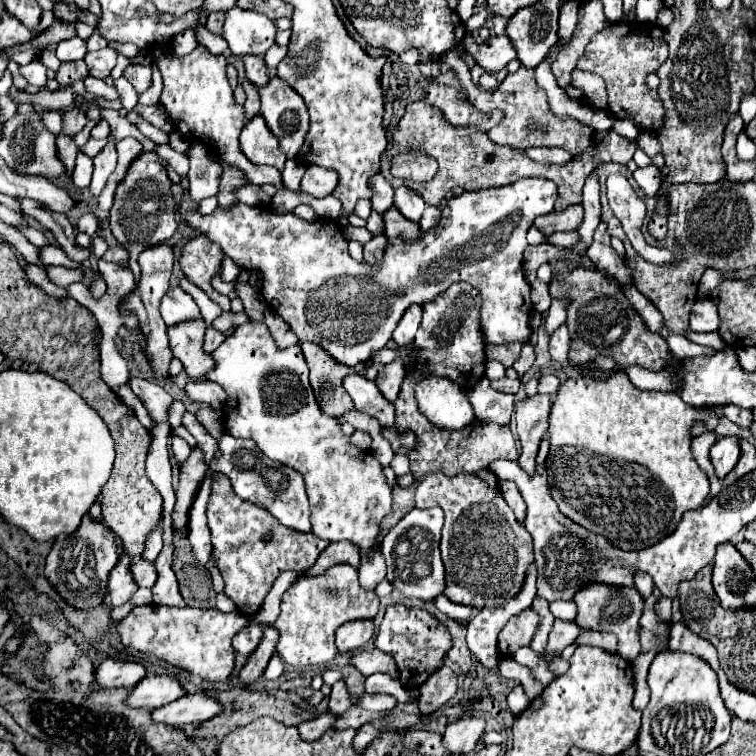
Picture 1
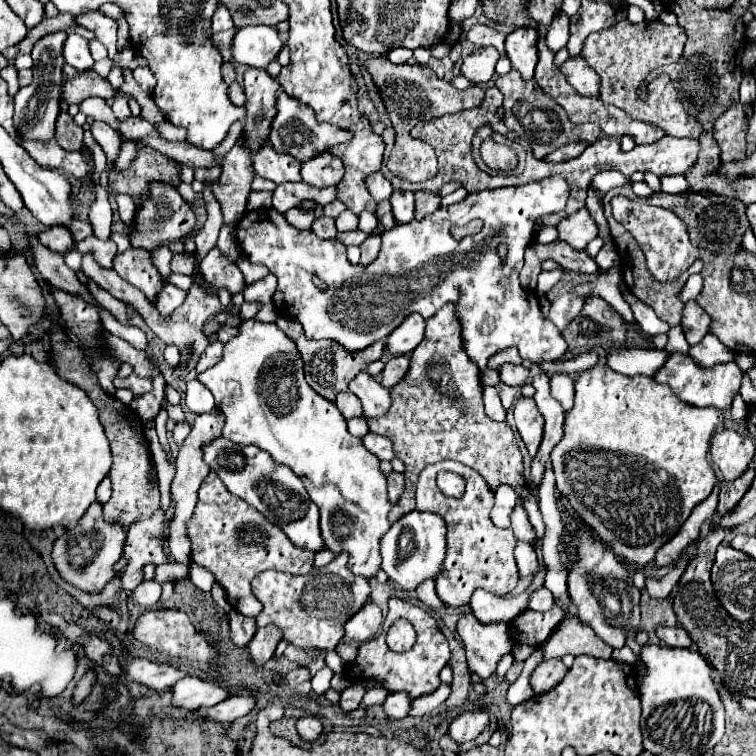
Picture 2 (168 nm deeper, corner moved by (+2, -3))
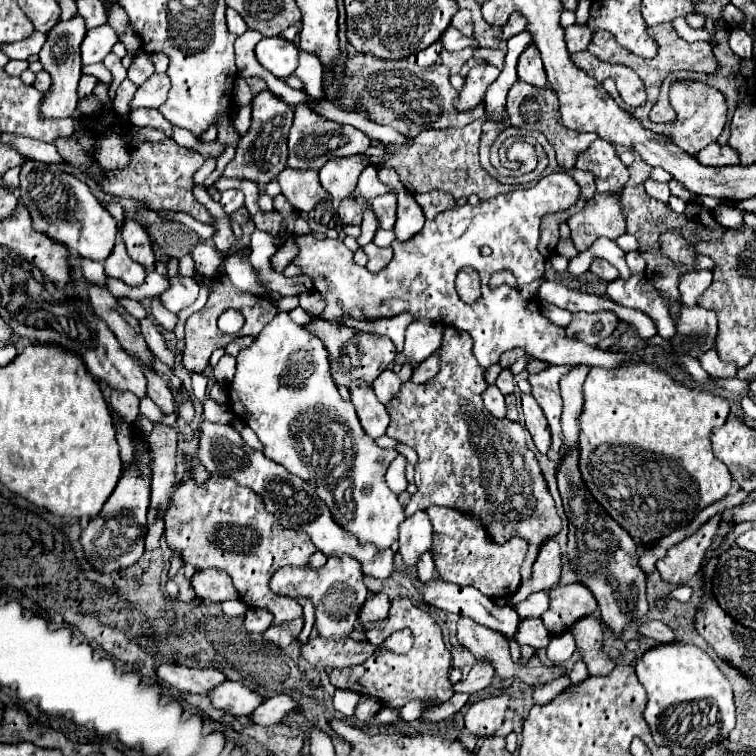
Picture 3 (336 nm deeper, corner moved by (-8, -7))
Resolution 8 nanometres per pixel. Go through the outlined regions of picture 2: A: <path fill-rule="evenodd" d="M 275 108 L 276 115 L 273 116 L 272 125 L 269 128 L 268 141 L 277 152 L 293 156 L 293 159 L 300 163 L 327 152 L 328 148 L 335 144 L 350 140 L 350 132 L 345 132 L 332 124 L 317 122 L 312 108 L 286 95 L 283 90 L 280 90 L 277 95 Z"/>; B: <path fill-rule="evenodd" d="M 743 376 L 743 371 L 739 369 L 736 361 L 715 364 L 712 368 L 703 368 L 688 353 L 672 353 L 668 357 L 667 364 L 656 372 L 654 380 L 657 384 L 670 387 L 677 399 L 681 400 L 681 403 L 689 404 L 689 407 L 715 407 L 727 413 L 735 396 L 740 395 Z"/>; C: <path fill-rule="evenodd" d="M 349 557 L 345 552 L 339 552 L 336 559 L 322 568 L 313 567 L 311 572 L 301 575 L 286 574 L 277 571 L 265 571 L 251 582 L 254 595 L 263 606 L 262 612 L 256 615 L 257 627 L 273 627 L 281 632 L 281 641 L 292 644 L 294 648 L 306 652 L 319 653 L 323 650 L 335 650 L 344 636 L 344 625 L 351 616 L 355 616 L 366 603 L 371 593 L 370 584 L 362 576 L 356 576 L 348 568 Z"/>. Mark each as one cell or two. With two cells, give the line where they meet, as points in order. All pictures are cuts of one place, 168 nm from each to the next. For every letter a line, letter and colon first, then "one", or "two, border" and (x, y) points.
A: one
B: one
C: one

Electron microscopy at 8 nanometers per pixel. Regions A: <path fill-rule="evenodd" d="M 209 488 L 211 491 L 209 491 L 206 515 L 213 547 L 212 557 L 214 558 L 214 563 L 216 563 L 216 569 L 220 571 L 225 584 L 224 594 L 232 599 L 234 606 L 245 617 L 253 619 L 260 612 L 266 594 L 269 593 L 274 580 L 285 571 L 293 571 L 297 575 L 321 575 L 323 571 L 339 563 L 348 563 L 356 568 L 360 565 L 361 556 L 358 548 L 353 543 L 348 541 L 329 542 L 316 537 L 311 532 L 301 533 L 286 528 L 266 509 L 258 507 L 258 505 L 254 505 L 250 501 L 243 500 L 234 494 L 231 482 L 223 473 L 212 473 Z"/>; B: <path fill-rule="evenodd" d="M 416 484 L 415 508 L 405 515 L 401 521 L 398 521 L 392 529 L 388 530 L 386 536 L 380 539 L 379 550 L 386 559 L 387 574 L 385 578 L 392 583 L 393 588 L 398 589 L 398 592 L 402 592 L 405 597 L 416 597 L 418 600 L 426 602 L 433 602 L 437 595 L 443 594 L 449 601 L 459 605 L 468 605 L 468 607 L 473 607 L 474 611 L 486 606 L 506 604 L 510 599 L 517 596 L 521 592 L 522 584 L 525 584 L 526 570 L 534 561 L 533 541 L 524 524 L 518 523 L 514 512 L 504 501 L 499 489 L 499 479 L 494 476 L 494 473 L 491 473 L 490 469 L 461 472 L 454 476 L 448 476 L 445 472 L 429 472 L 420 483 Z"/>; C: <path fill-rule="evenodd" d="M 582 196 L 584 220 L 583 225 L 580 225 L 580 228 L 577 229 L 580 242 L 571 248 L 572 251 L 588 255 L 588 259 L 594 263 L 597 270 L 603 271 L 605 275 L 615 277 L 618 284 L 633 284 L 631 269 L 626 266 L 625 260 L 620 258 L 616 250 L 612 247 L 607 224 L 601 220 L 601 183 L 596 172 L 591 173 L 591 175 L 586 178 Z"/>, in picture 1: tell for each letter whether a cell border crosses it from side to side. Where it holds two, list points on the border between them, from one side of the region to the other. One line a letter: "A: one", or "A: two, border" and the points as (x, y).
A: two, border (329, 542), (317, 558), (306, 573)
B: two, border (415, 508), (438, 506), (444, 514), (438, 546), (444, 567), (443, 593)
C: two, border (601, 220), (595, 227), (591, 242), (585, 252)

